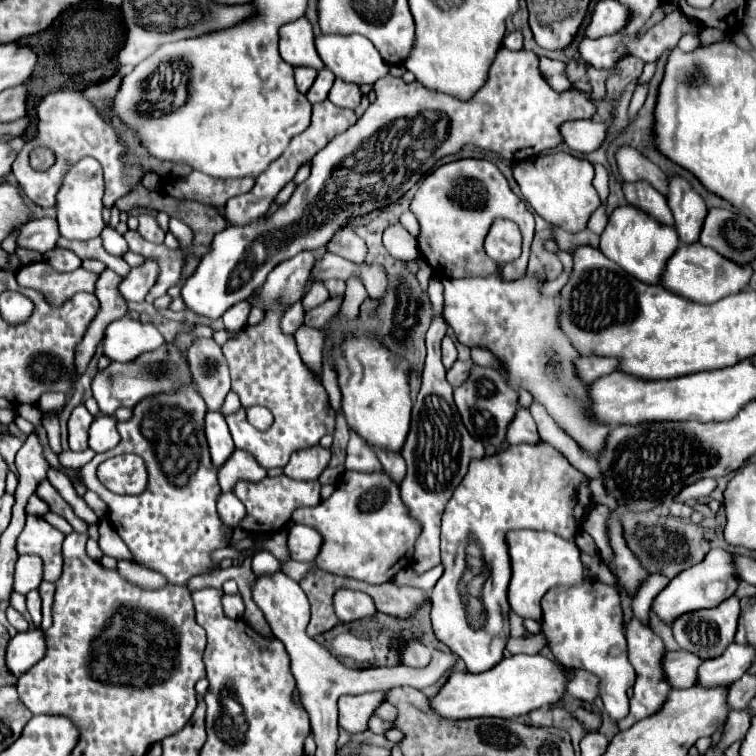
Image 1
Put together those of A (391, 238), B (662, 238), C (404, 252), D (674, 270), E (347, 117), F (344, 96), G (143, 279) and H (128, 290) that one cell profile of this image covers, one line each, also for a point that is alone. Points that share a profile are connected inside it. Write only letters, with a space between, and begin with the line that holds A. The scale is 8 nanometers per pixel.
A C
B
D
E
F
G H

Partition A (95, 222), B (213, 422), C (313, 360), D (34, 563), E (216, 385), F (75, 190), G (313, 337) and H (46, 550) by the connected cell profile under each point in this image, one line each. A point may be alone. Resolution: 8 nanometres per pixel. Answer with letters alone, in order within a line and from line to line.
A F
B
C G
D
E
H

